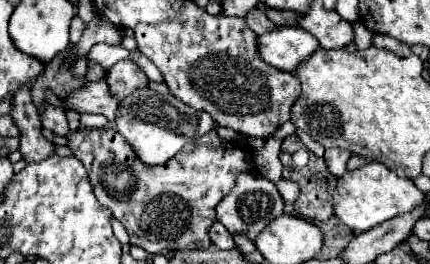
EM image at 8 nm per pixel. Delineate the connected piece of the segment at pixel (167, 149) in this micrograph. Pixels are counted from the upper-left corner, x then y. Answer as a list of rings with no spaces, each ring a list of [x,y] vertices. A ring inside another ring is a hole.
[[[151,89],[135,91],[133,95],[125,97],[117,109],[117,131],[127,139],[127,143],[135,149],[139,159],[147,165],[163,165],[173,159],[185,143],[205,135],[213,129],[213,119],[203,113],[195,111],[193,107],[181,103],[173,95],[159,95]]]

